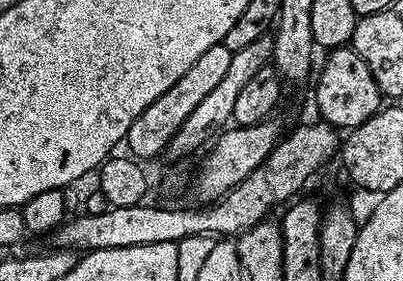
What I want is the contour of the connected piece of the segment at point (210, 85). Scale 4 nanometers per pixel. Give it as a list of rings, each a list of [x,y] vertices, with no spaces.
[[[223,42],[210,45],[210,49],[206,49],[206,53],[202,53],[202,57],[198,57],[198,61],[194,61],[194,65],[190,65],[190,69],[186,69],[186,73],[182,73],[182,77],[178,77],[162,97],[158,97],[158,101],[150,101],[150,105],[134,117],[134,125],[130,125],[126,136],[126,147],[137,160],[145,161],[167,152],[174,133],[182,129],[182,121],[186,121],[186,117],[190,117],[190,113],[194,113],[194,109],[198,109],[198,105],[222,82],[222,77],[230,73],[232,53]]]

